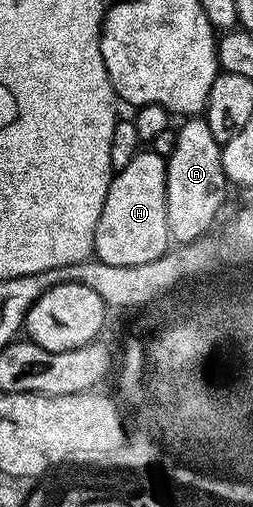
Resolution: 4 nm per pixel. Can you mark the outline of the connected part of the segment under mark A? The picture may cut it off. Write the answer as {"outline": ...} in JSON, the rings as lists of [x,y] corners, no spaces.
{"outline":[[[192,115],[185,121],[188,122],[175,130],[176,142],[166,158],[166,223],[169,238],[176,245],[188,245],[198,240],[217,224],[216,216],[230,190],[229,179],[222,167],[222,145],[214,139],[207,120]]]}

